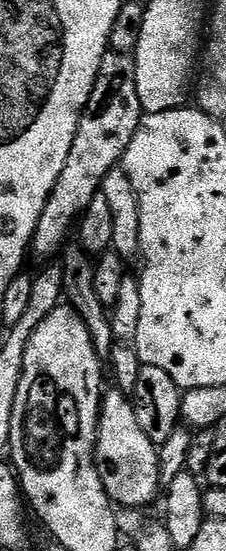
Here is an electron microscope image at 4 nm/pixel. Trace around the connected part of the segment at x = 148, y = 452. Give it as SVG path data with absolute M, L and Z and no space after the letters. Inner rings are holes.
M106 392L101 402L101 424L97 427L97 449L93 452L93 460L97 462L99 479L103 479L103 487L110 501L121 507L142 507L159 492L160 459L158 446L143 435L143 427L139 427L139 419L135 419L132 400L124 392Z

